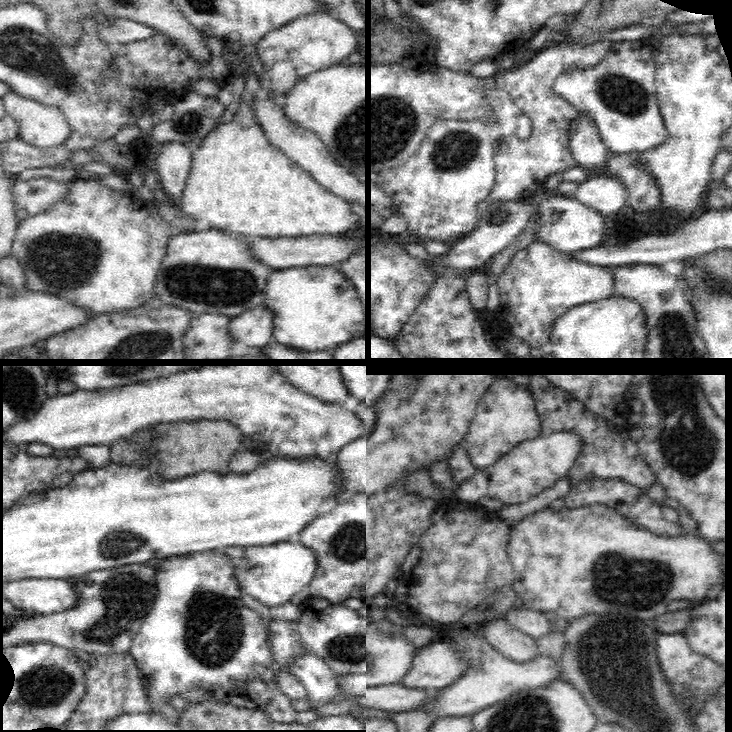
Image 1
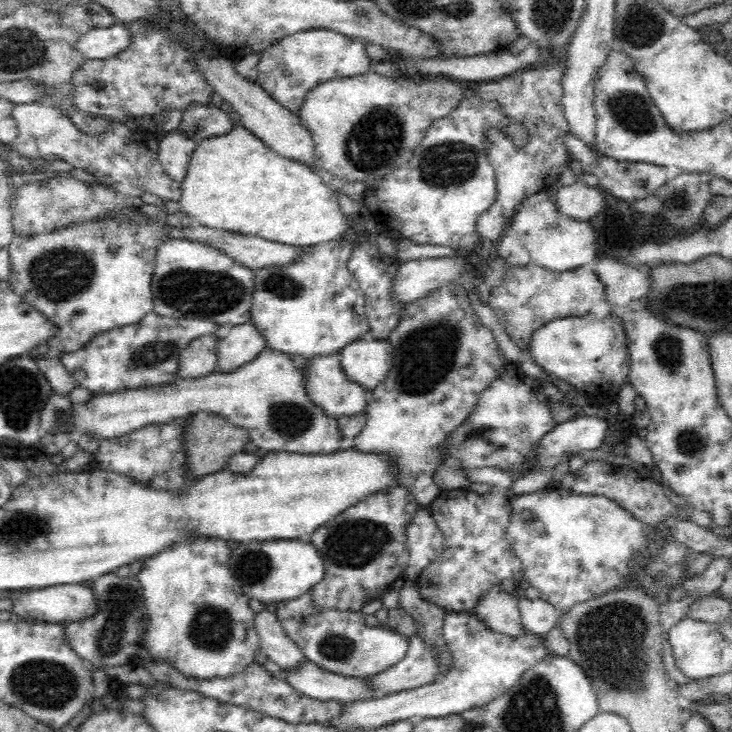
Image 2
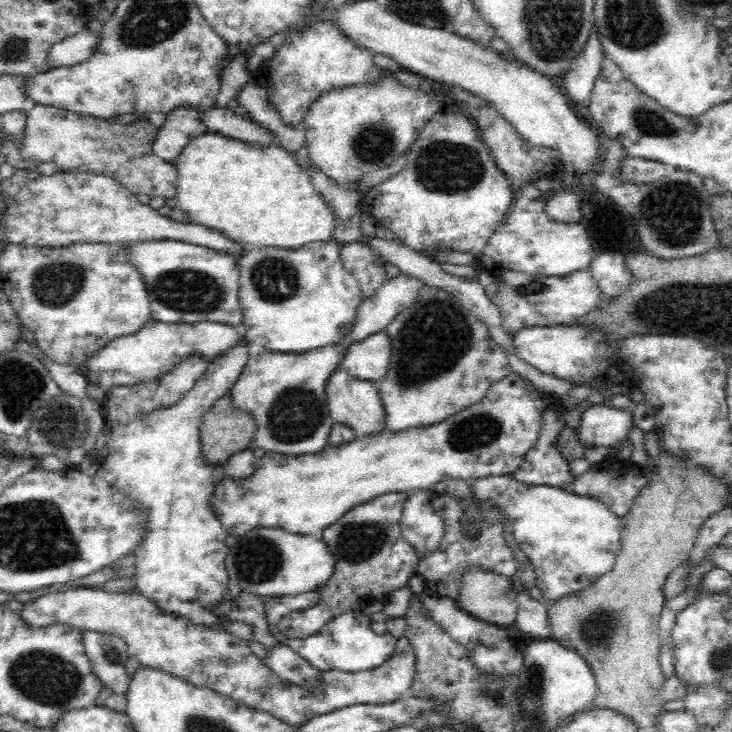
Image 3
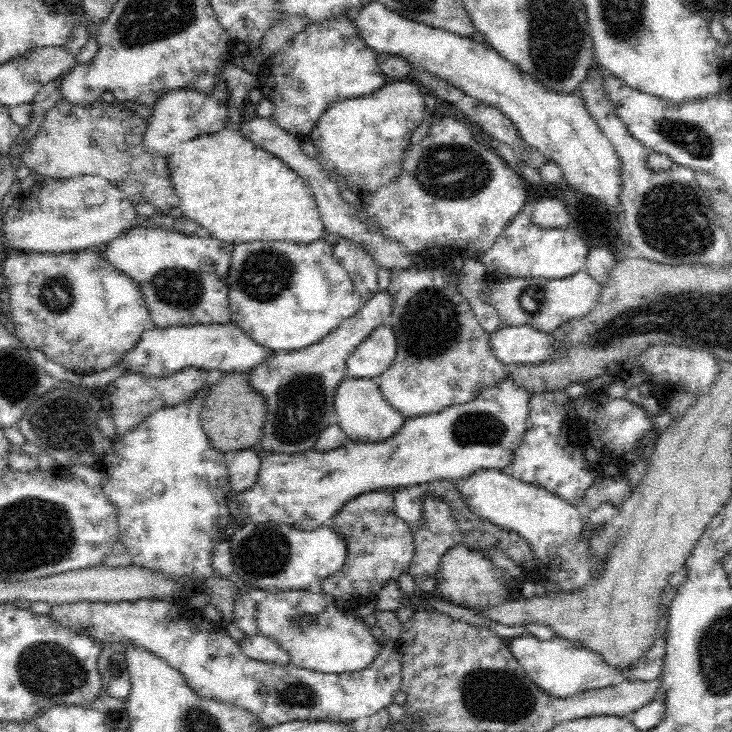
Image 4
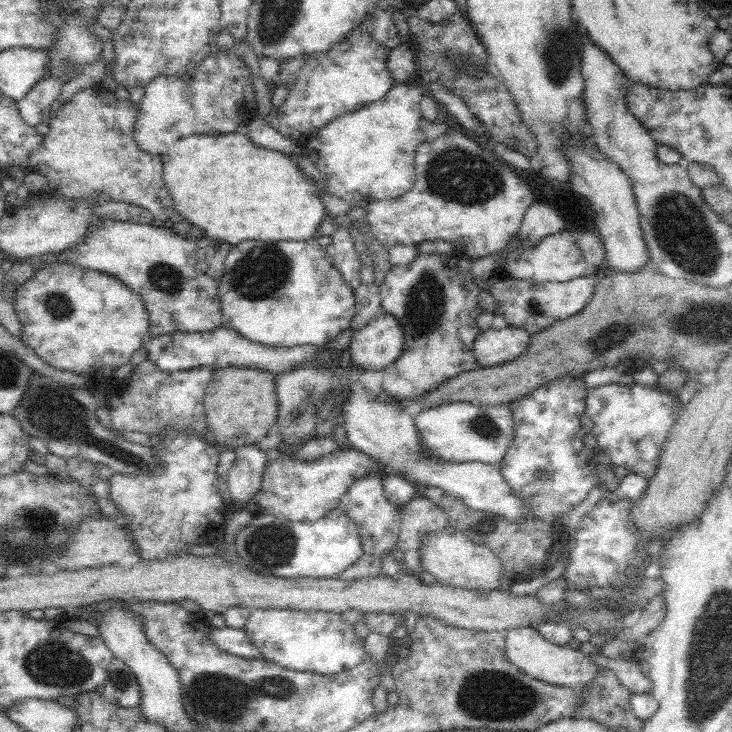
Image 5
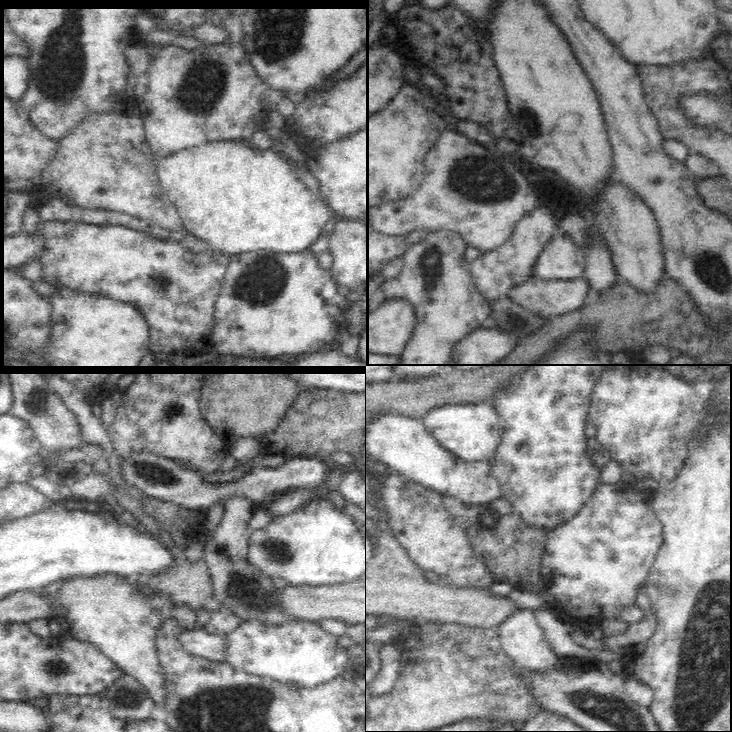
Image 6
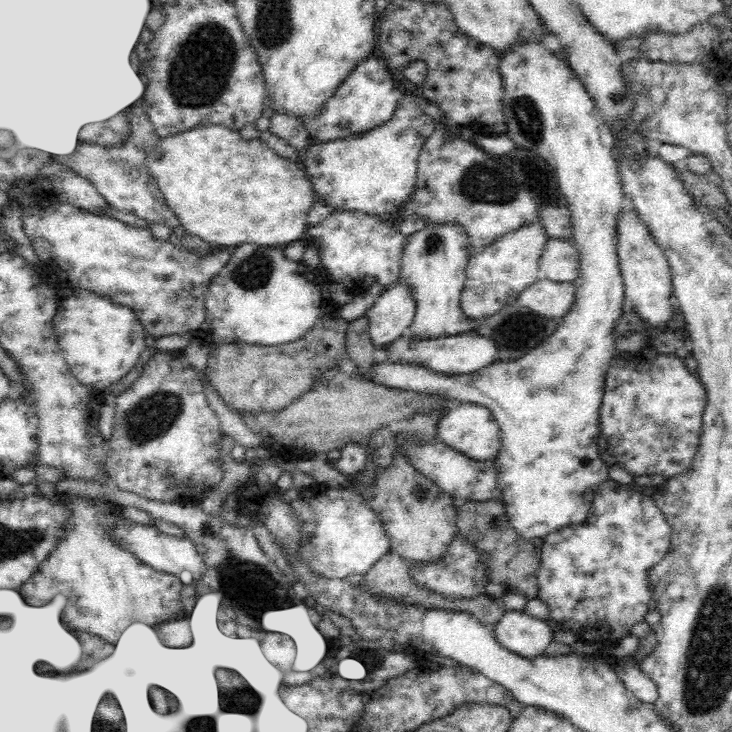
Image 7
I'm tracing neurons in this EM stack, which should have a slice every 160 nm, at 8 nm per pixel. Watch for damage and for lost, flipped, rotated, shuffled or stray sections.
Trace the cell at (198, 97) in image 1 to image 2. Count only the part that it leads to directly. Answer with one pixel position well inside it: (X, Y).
(201, 122)

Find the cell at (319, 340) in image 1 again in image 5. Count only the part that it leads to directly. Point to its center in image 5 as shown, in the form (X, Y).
(281, 294)

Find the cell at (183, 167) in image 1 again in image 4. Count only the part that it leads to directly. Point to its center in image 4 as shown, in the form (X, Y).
(180, 115)

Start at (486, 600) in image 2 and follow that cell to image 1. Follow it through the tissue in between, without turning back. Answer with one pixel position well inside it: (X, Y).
(504, 639)

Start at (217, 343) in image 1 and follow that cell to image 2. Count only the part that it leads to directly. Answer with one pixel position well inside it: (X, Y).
(200, 360)

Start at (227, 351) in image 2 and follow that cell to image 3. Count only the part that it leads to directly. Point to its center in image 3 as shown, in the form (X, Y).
(157, 462)

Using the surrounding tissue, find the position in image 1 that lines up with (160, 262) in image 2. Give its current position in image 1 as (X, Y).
(158, 255)

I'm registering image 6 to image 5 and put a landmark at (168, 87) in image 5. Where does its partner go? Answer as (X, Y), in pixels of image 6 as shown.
(172, 96)

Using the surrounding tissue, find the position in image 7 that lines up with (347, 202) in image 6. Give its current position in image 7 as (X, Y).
(343, 193)

